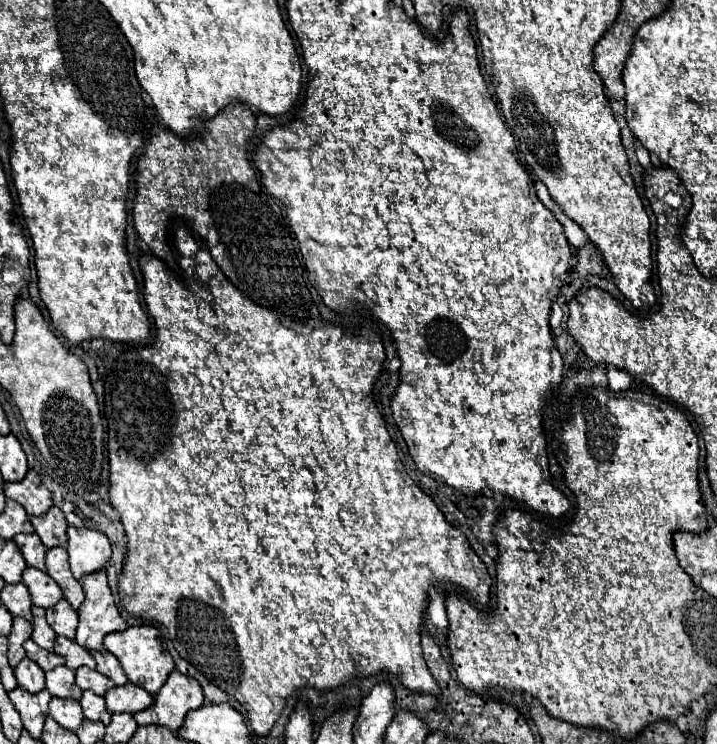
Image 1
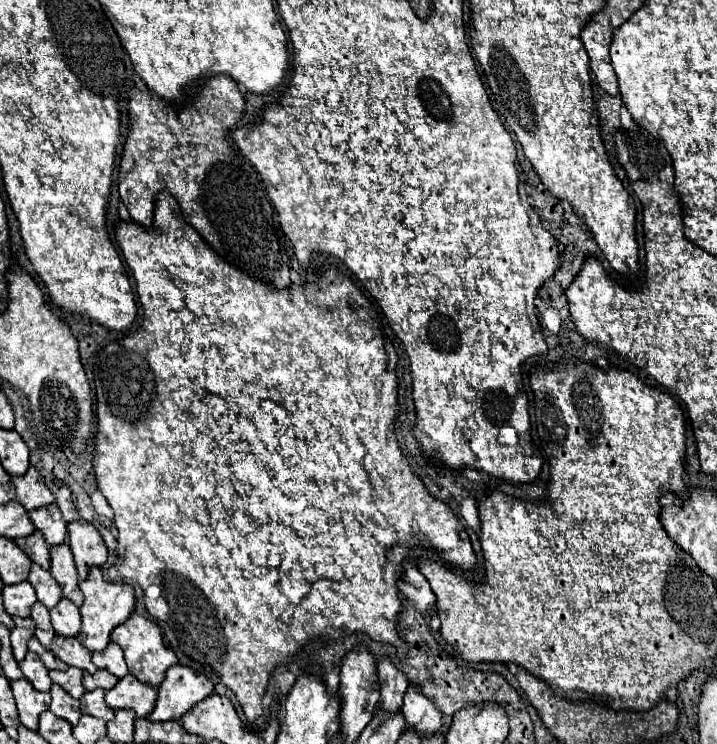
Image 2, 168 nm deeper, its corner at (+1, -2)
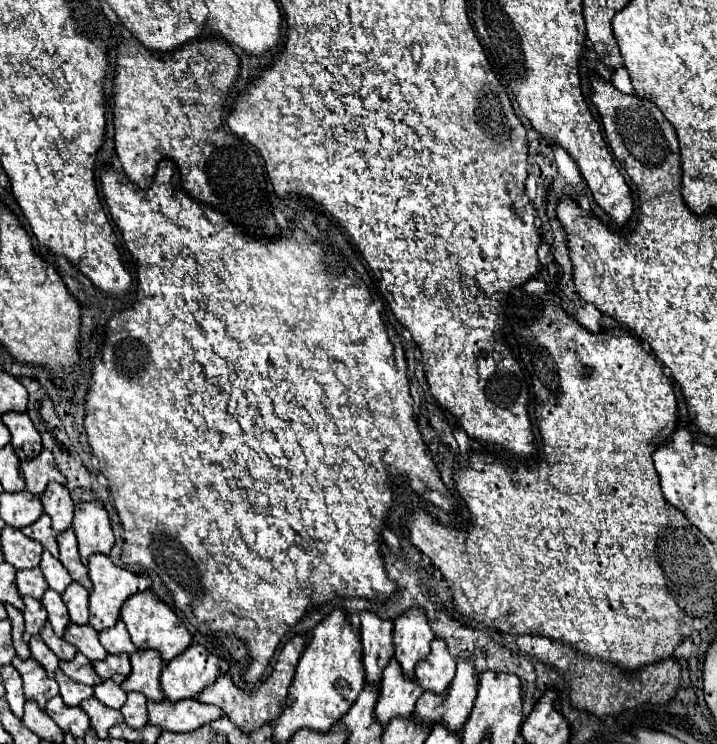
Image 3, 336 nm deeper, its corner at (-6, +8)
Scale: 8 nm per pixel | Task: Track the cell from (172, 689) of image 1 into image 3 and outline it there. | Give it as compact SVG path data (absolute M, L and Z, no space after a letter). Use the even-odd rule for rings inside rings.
M190 645L164 667L160 685L166 701L196 699L202 689L212 685L226 671L228 661L216 659L216 655L202 645Z

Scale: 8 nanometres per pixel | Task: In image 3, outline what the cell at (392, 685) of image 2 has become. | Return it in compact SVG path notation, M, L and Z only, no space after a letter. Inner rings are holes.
M412 609L394 621L394 657L400 663L404 677L412 677L416 665L430 655L432 639L434 633L428 629L420 609Z

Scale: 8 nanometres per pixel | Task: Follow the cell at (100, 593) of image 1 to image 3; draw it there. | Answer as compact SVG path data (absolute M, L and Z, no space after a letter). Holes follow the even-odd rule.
M92 555L88 561L88 573L92 579L92 591L90 591L90 625L96 631L104 631L116 625L118 617L120 617L120 609L124 605L124 601L140 591L146 591L152 585L152 579L148 575L138 575L132 573L128 569L122 569L118 565L114 565L110 561L108 555Z

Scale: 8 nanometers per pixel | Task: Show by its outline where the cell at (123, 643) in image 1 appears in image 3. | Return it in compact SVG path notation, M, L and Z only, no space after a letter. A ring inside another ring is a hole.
M150 589L128 597L128 601L122 605L120 617L126 623L128 633L132 637L132 643L136 645L136 649L140 649L140 651L156 649L156 651L160 651L160 657L164 663L168 663L176 655L180 655L192 641L192 635L188 633L184 623L178 619L178 615L166 603L158 601L158 597Z

